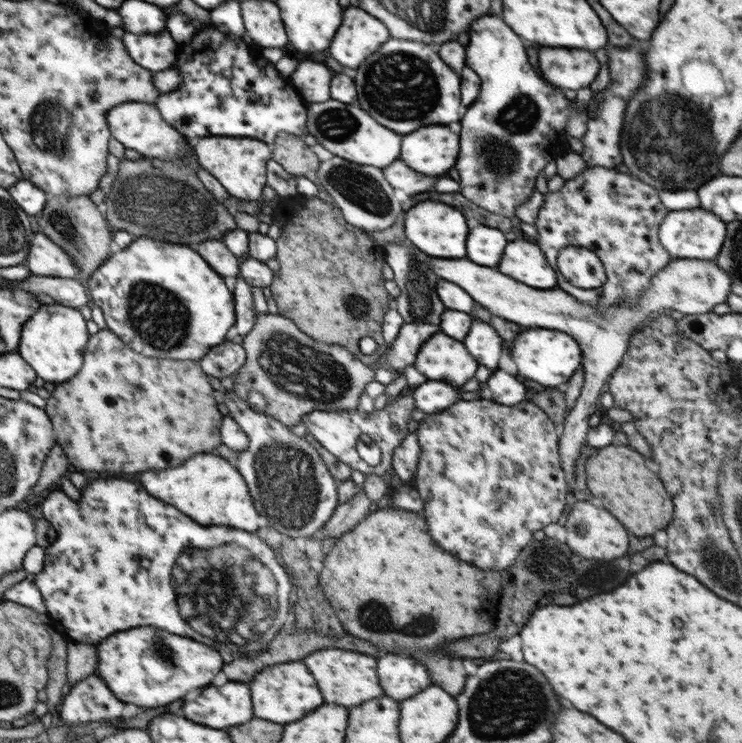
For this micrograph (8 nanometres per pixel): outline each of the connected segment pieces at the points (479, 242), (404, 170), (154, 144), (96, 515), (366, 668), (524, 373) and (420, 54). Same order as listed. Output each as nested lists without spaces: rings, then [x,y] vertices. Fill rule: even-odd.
[[[476,226],[470,230],[468,242],[466,242],[466,252],[468,258],[474,260],[476,264],[482,266],[498,266],[502,252],[506,246],[506,238],[502,232],[496,228],[486,228],[486,226]]]
[[[402,160],[392,162],[383,170],[383,175],[393,189],[403,190],[408,196],[426,192],[438,180],[438,178],[430,178],[430,176],[422,176],[422,174],[414,172]]]
[[[146,102],[120,104],[108,112],[106,119],[114,139],[123,144],[125,148],[136,150],[142,157],[176,161],[177,159],[184,159],[188,154],[190,145],[186,142],[189,140],[185,140],[177,128],[164,120],[156,104]]]
[[[100,475],[89,481],[84,489],[80,489],[80,492],[80,498],[72,500],[62,489],[56,489],[50,492],[41,504],[42,516],[54,526],[57,537],[52,545],[44,549],[44,567],[33,580],[33,584],[42,592],[50,625],[67,641],[96,645],[115,632],[125,631],[134,626],[158,626],[174,634],[190,636],[198,642],[204,642],[212,646],[214,650],[220,650],[224,658],[226,656],[238,658],[246,652],[264,650],[266,644],[270,644],[280,629],[293,619],[288,603],[293,588],[290,584],[291,578],[283,565],[278,563],[273,549],[264,540],[260,540],[255,533],[232,530],[232,528],[218,528],[218,526],[200,526],[194,520],[190,520],[186,514],[176,510],[174,506],[154,498],[153,494],[148,494],[148,491],[136,479]],[[226,542],[234,542],[250,550],[255,559],[269,568],[278,585],[278,608],[274,623],[256,642],[248,641],[244,646],[220,644],[220,642],[210,640],[208,636],[194,632],[188,626],[188,622],[180,616],[176,594],[172,588],[172,568],[176,564],[176,558],[186,548],[210,548],[210,546],[220,546]]]
[[[328,647],[306,656],[302,662],[316,678],[316,686],[320,688],[324,702],[328,704],[352,708],[384,694],[380,680],[376,676],[376,660],[370,656],[362,656],[356,651],[338,650],[338,647]]]
[[[523,328],[512,341],[509,355],[518,368],[517,377],[527,381],[532,388],[565,387],[583,361],[583,353],[574,337],[547,328]]]
[[[388,40],[356,70],[353,81],[358,88],[358,107],[398,134],[430,124],[460,123],[467,110],[461,104],[460,75],[441,59],[436,47],[426,43]]]

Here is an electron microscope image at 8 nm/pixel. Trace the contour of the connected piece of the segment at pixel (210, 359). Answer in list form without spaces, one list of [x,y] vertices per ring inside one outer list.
[[[226,340],[212,347],[198,363],[207,376],[222,380],[238,372],[246,356],[242,345]]]

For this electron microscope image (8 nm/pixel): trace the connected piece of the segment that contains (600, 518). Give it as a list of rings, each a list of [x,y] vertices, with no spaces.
[[[590,502],[574,504],[568,514],[565,527],[567,528],[566,544],[582,556],[582,558],[594,558],[594,560],[612,560],[616,556],[622,556],[628,548],[628,532],[626,528],[604,508],[596,508]]]

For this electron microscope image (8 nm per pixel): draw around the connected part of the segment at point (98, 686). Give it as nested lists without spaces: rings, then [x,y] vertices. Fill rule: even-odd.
[[[93,673],[70,688],[63,696],[58,712],[69,727],[95,720],[116,720],[122,714],[122,708],[122,700],[114,696],[102,676]]]

